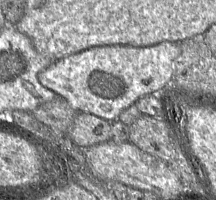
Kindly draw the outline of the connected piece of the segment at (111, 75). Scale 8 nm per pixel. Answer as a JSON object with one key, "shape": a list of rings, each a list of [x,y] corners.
{"shape":[[[163,41],[152,46],[96,46],[66,56],[38,74],[39,83],[65,99],[76,112],[114,122],[120,113],[150,94],[168,93],[181,43]]]}

